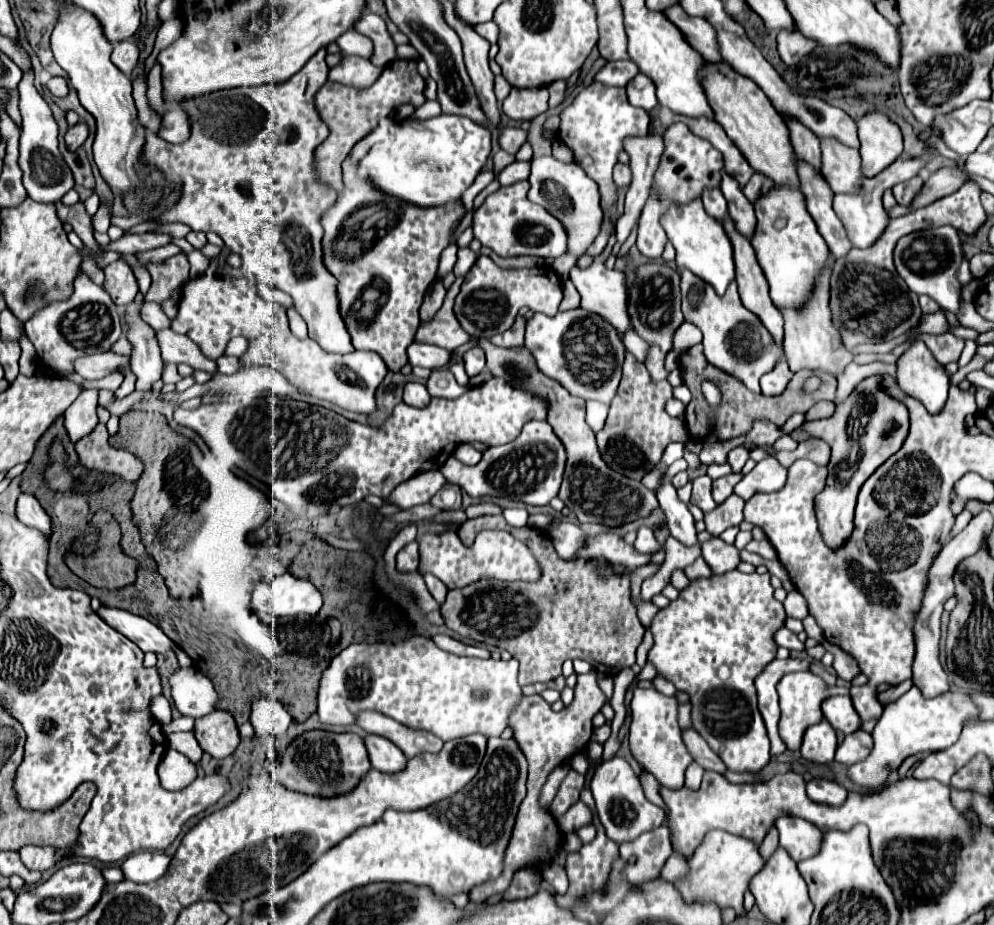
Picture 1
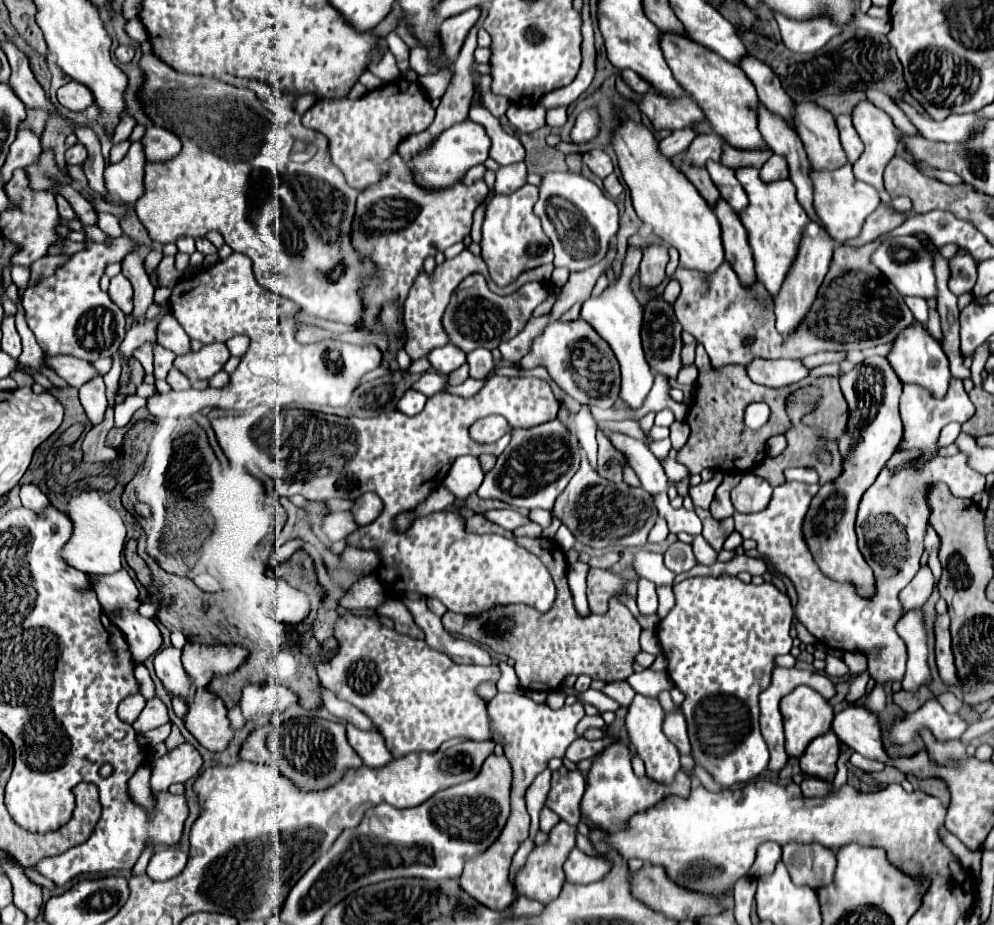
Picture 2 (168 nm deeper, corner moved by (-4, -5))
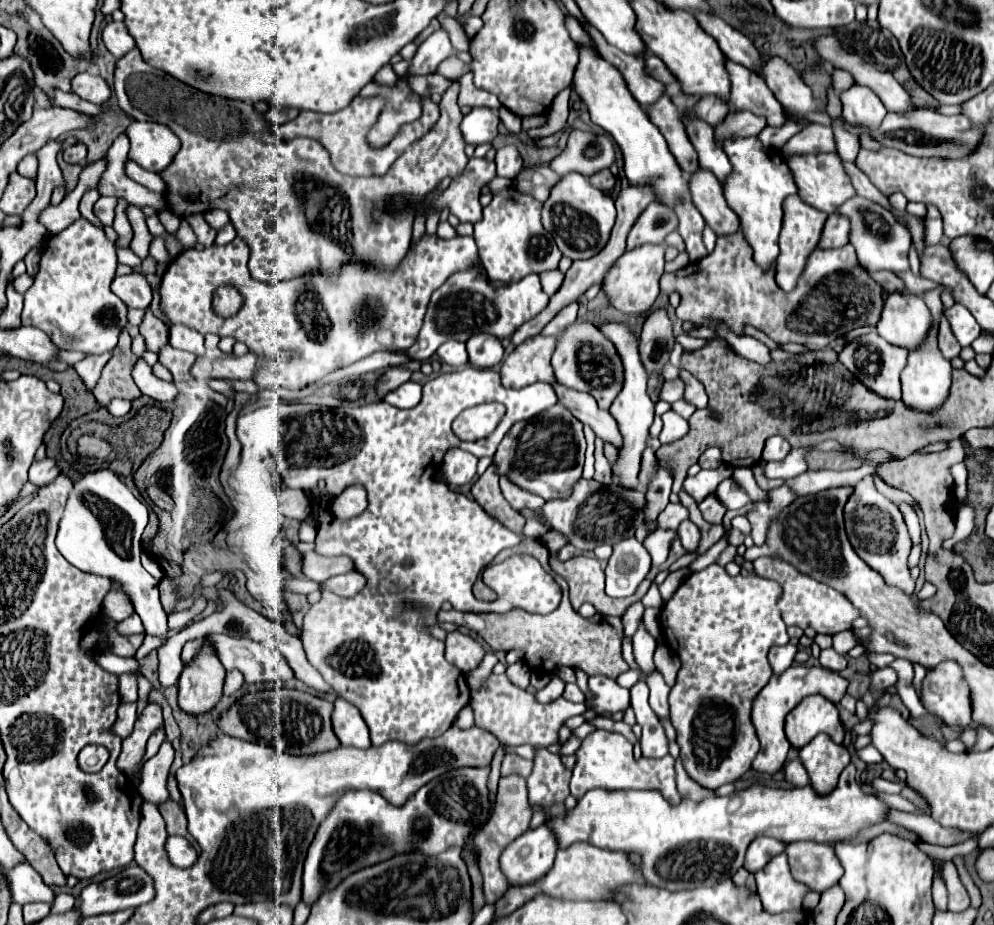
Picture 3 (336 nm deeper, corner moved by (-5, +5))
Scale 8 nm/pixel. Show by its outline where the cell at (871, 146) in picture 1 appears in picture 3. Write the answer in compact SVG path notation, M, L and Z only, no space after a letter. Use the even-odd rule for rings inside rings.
M852 85L850 89L840 93L842 109L844 109L844 119L854 125L868 125L876 127L880 125L880 119L886 115L886 107L882 105L880 97L862 85Z

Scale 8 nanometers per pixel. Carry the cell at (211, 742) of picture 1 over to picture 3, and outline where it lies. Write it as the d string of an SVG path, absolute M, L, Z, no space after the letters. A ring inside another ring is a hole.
M204 641L196 657L184 665L184 671L178 679L178 703L186 713L200 715L212 709L222 697L224 685L224 665L220 663L216 649Z

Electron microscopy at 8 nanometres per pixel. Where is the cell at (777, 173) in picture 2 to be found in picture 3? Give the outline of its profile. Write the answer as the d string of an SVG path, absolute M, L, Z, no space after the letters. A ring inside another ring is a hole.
M808 125L800 133L796 133L784 147L784 157L796 155L796 153L834 153L834 133L830 127L824 125Z

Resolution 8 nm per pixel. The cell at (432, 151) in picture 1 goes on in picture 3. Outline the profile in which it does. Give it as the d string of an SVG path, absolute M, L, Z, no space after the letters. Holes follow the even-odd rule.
M478 107L472 109L464 119L462 119L462 133L464 133L464 141L472 143L472 145L480 145L480 143L492 143L492 139L498 135L498 123L500 117L486 109L486 107Z

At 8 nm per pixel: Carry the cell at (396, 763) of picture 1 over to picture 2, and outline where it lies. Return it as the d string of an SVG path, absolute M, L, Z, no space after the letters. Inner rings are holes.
M347 725L347 739L367 767L379 769L395 759L385 745L383 735L377 731L361 731L353 725Z

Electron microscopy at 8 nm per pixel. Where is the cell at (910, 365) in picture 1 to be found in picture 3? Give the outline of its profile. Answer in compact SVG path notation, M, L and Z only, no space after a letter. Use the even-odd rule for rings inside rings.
M894 291L888 293L876 327L878 335L888 343L912 349L928 335L928 329L932 327L930 321L930 313L922 297L908 291Z

